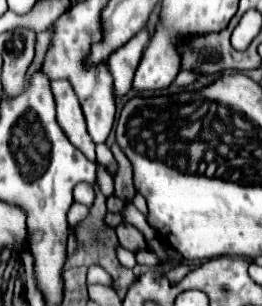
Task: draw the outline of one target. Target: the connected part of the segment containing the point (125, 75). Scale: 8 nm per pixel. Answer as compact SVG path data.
M140 30L130 42L126 42L124 46L120 46L106 62L108 72L114 80L114 96L122 98L128 94L128 90L132 88L132 78L134 72L138 68L140 56L148 44L150 36L146 30Z

